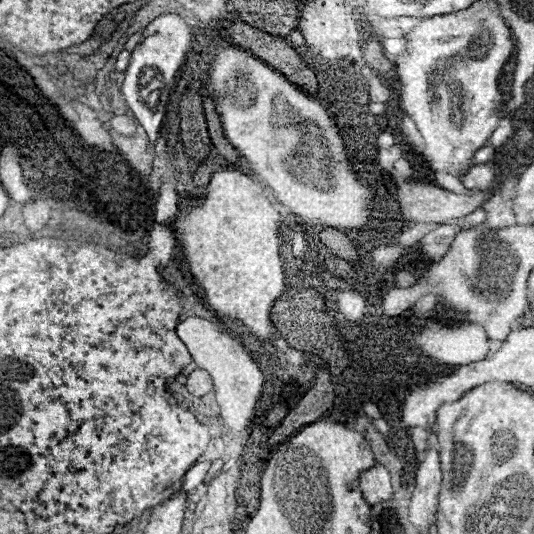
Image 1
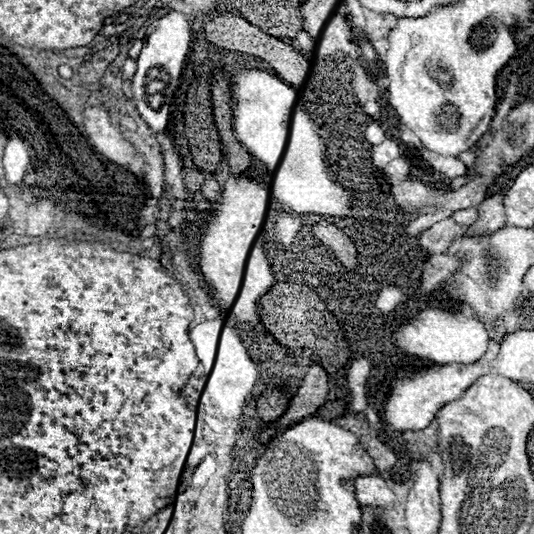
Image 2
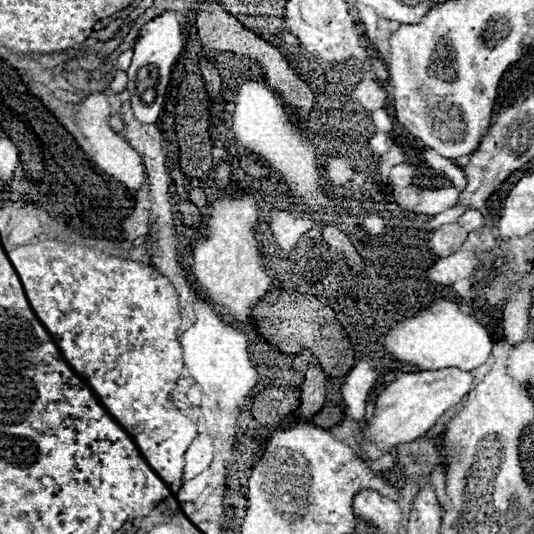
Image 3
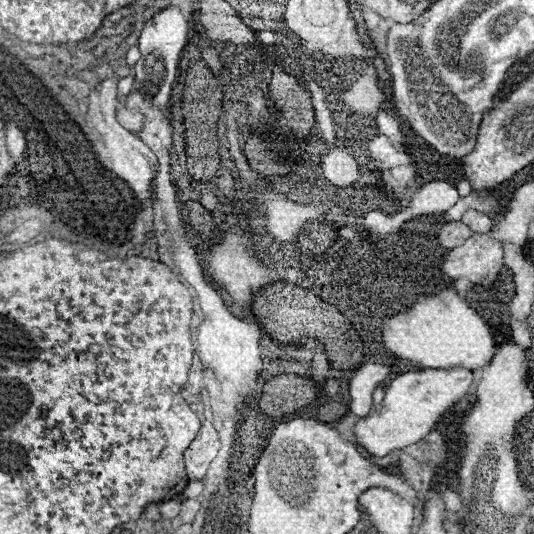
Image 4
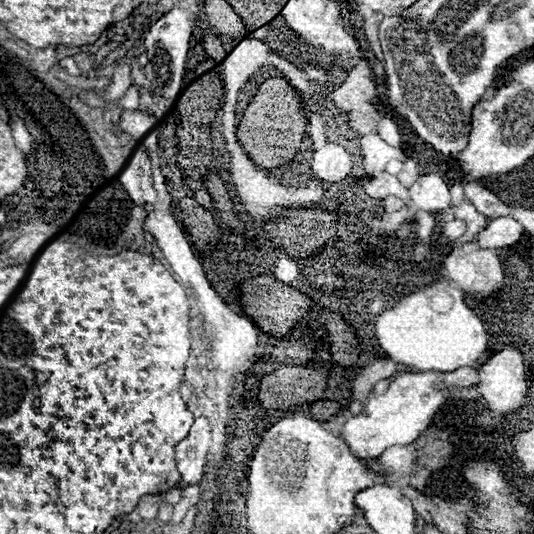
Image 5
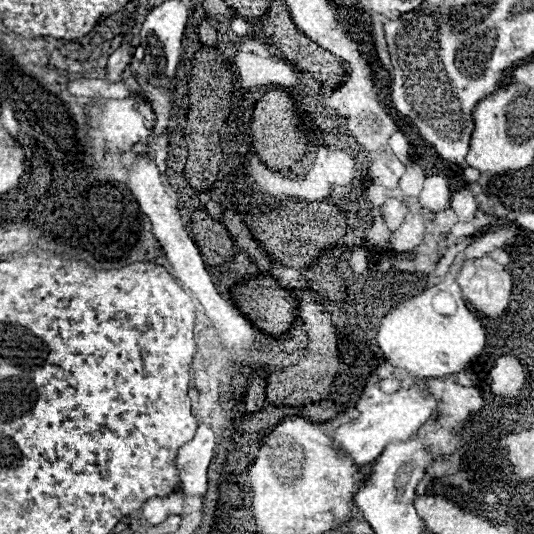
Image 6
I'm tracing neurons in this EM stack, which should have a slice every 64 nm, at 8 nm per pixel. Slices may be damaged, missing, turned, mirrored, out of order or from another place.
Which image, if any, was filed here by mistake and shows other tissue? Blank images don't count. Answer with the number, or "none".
none

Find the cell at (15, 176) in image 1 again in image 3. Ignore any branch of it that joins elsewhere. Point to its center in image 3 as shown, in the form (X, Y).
(5, 159)

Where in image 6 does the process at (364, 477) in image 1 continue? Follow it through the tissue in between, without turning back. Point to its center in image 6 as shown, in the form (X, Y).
(386, 503)

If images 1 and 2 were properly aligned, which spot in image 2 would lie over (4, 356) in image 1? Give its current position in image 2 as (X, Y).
(9, 358)

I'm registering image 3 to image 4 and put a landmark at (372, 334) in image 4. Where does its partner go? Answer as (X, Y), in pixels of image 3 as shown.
(367, 338)

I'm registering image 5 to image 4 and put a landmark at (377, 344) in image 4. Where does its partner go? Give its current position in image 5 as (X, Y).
(374, 342)

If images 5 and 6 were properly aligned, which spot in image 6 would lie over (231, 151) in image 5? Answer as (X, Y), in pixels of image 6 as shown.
(239, 158)

